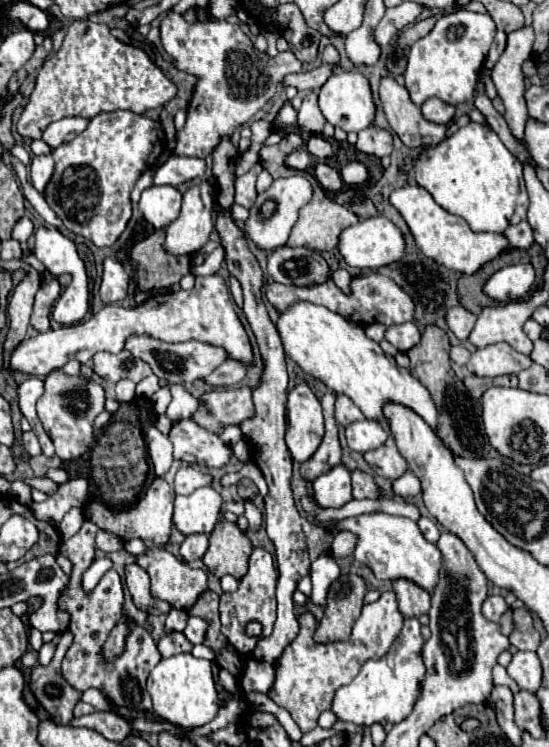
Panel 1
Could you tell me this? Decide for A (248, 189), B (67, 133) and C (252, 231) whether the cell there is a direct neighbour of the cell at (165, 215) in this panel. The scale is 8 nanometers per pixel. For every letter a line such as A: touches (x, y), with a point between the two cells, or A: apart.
A: apart
B: apart
C: apart

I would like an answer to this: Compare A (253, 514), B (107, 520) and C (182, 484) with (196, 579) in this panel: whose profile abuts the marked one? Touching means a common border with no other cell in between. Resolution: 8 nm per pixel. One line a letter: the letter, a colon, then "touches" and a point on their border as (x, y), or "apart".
A: apart
B: touches (157, 546)
C: apart

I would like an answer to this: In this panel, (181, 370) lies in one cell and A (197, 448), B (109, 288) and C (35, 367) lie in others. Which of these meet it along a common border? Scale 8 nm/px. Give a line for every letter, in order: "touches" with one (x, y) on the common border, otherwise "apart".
A: apart
B: apart
C: touches (178, 342)

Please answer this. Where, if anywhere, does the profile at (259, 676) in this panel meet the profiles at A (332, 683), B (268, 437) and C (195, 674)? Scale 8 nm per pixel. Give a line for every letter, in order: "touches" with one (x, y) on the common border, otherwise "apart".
A: touches (273, 680)
B: touches (261, 660)
C: apart

